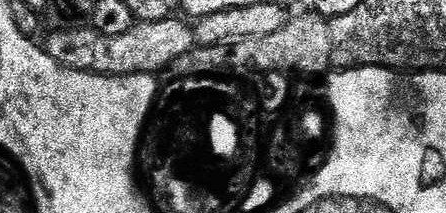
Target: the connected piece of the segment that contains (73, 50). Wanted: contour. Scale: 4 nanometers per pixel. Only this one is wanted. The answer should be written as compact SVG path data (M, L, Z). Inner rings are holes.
M179 18L162 20L161 22L136 22L126 34L101 34L93 27L74 28L68 32L52 31L51 37L45 41L45 47L49 58L53 58L61 66L78 72L91 72L95 76L138 76L140 74L152 74L170 69L181 54L190 52L196 47L195 33L192 25L182 24Z

